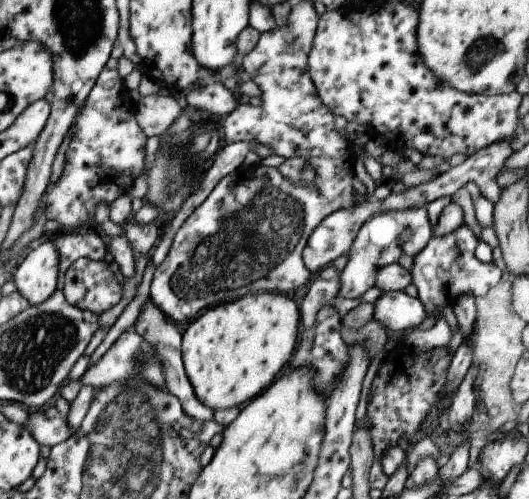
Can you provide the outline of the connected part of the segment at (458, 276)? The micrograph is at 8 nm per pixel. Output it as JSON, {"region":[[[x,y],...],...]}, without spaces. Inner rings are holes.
{"region":[[[462,224],[446,236],[431,236],[426,246],[412,257],[408,272],[426,315],[434,315],[438,319],[437,310],[442,305],[452,305],[458,295],[467,294],[475,299],[500,282],[503,272],[494,263],[481,263],[474,256],[478,241],[472,231]]]}

